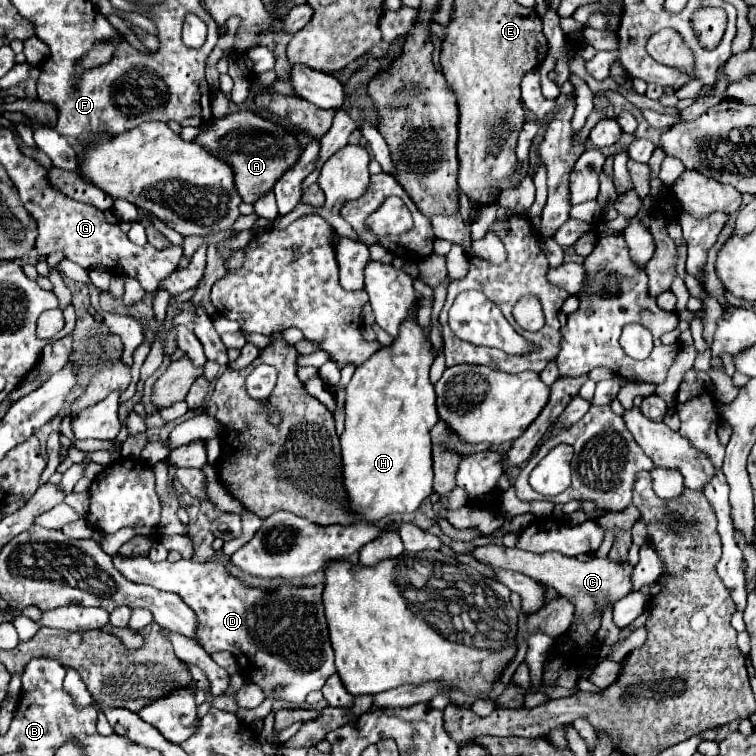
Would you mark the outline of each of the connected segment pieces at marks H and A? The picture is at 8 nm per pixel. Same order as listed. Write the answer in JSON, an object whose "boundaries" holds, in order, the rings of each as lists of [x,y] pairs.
{"boundaries":[[[[417,302],[415,310],[401,322],[399,326],[399,336],[393,340],[391,346],[381,346],[367,362],[363,362],[361,366],[357,366],[349,386],[347,386],[347,400],[345,400],[345,430],[341,434],[341,454],[343,454],[343,478],[345,478],[345,488],[347,494],[351,498],[351,508],[365,518],[367,522],[377,522],[381,518],[387,518],[391,514],[405,514],[405,512],[413,512],[419,508],[419,504],[433,494],[433,468],[431,468],[431,438],[429,438],[429,430],[439,422],[437,416],[437,406],[435,406],[435,390],[429,378],[429,368],[433,364],[433,346],[425,336],[423,326],[417,322],[417,310],[421,308],[421,304]]],[[[251,110],[229,112],[225,118],[211,120],[201,128],[201,132],[193,138],[195,144],[203,146],[215,158],[227,162],[235,174],[235,188],[243,202],[253,204],[261,194],[273,188],[277,178],[295,164],[301,148],[297,140],[287,134],[277,124],[263,120],[259,114]]]]}

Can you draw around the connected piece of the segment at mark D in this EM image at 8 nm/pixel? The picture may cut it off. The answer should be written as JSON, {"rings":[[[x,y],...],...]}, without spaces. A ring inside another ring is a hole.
{"rings":[[[113,554],[111,558],[115,562],[115,568],[127,580],[179,594],[183,602],[197,614],[197,636],[203,648],[209,654],[219,650],[231,652],[237,658],[239,668],[243,668],[241,674],[245,678],[251,676],[251,682],[259,684],[265,694],[271,694],[277,684],[283,684],[283,692],[279,694],[279,698],[293,704],[303,704],[309,692],[321,690],[325,680],[337,672],[323,616],[323,584],[285,584],[275,590],[261,590],[241,584],[239,580],[229,576],[227,570],[217,562],[151,562],[143,554]]]}

